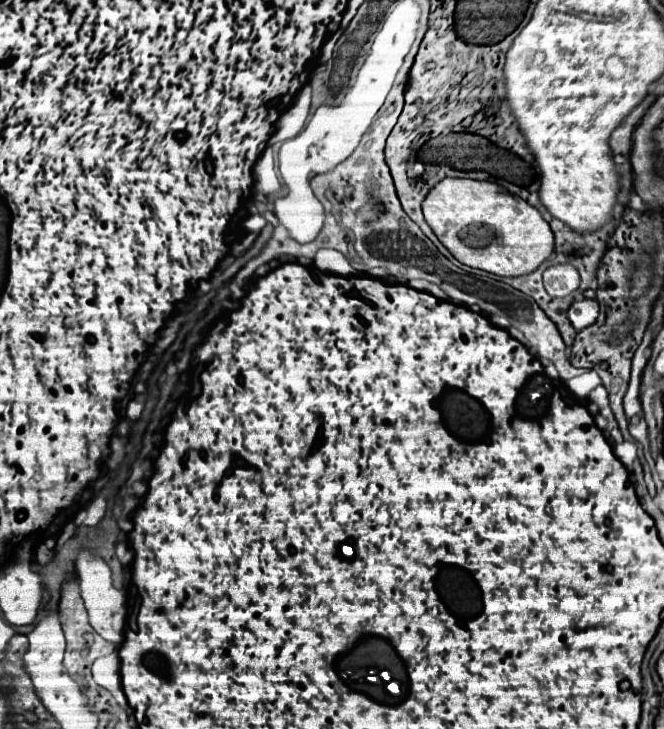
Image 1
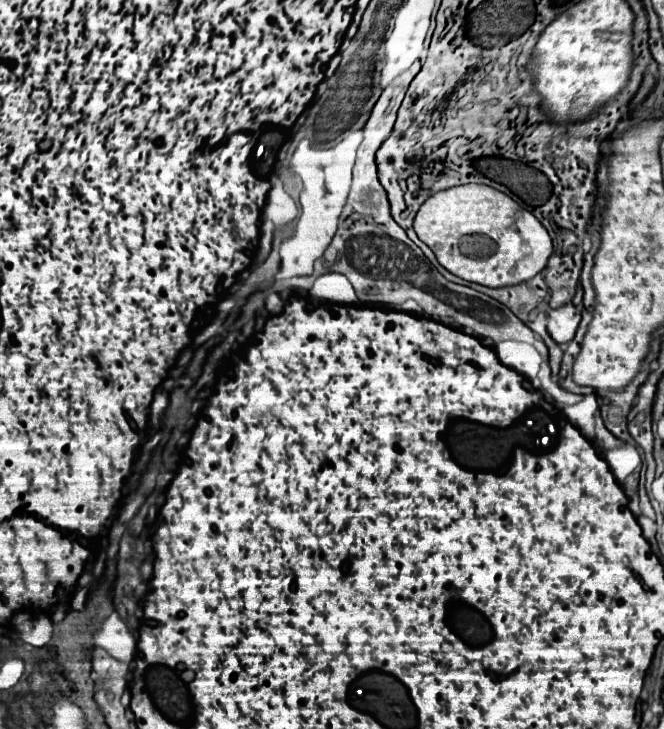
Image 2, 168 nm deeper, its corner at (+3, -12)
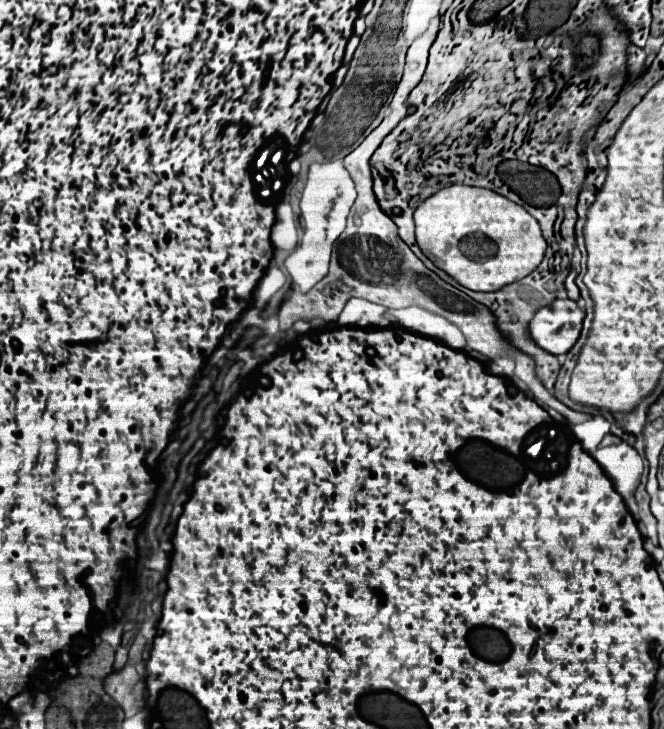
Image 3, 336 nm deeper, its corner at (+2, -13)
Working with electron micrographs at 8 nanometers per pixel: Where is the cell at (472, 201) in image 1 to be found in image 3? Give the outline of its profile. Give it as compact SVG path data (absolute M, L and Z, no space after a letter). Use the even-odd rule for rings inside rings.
M447 186L423 200L415 210L415 234L421 252L443 272L455 278L461 286L477 292L497 292L507 284L513 284L529 276L543 260L547 242L541 236L537 220L519 204L503 198L501 194L475 188L475 186Z

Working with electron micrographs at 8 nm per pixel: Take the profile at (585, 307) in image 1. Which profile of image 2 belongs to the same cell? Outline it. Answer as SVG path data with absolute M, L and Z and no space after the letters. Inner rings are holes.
M568 303L568 305L550 313L550 319L548 319L546 327L548 327L550 337L558 345L564 345L564 343L570 343L574 339L580 321L582 321L580 309L576 309L572 303Z

